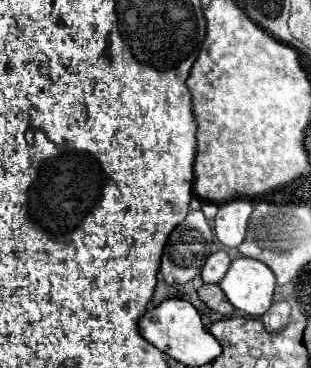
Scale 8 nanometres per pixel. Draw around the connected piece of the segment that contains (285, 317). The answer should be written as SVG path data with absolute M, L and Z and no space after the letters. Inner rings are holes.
M288 301L274 303L268 309L268 313L264 313L264 317L262 317L262 323L264 323L266 331L270 331L270 333L284 329L288 325L288 321L290 321L290 305L288 305Z

